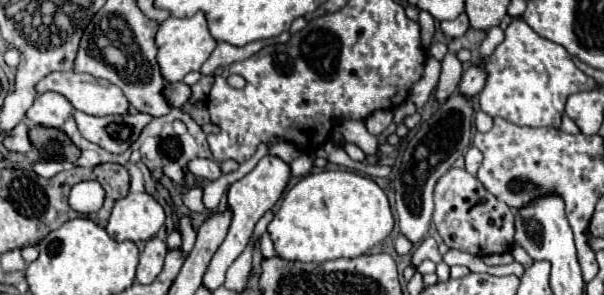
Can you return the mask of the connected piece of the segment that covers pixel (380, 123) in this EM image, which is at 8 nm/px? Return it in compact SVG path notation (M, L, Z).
M379 110L379 112L373 112L373 114L365 120L365 126L367 126L367 130L369 130L371 134L379 136L379 134L391 124L391 120L393 120L393 114L391 114L389 110Z

